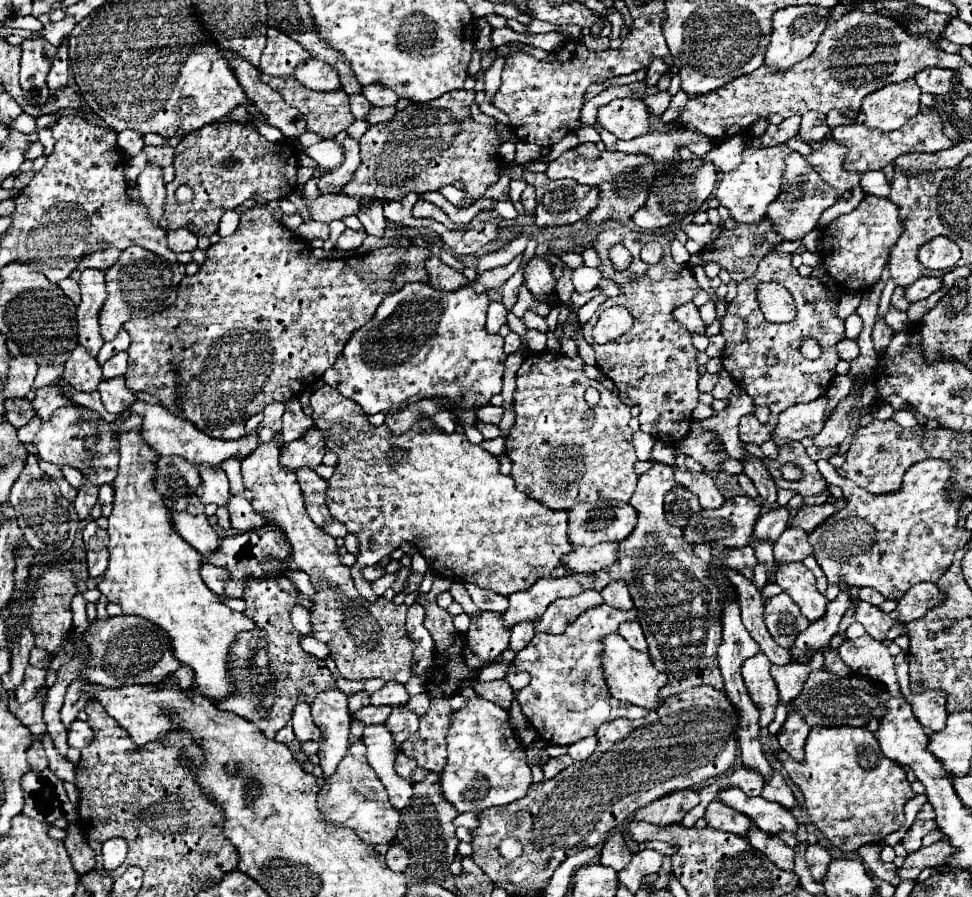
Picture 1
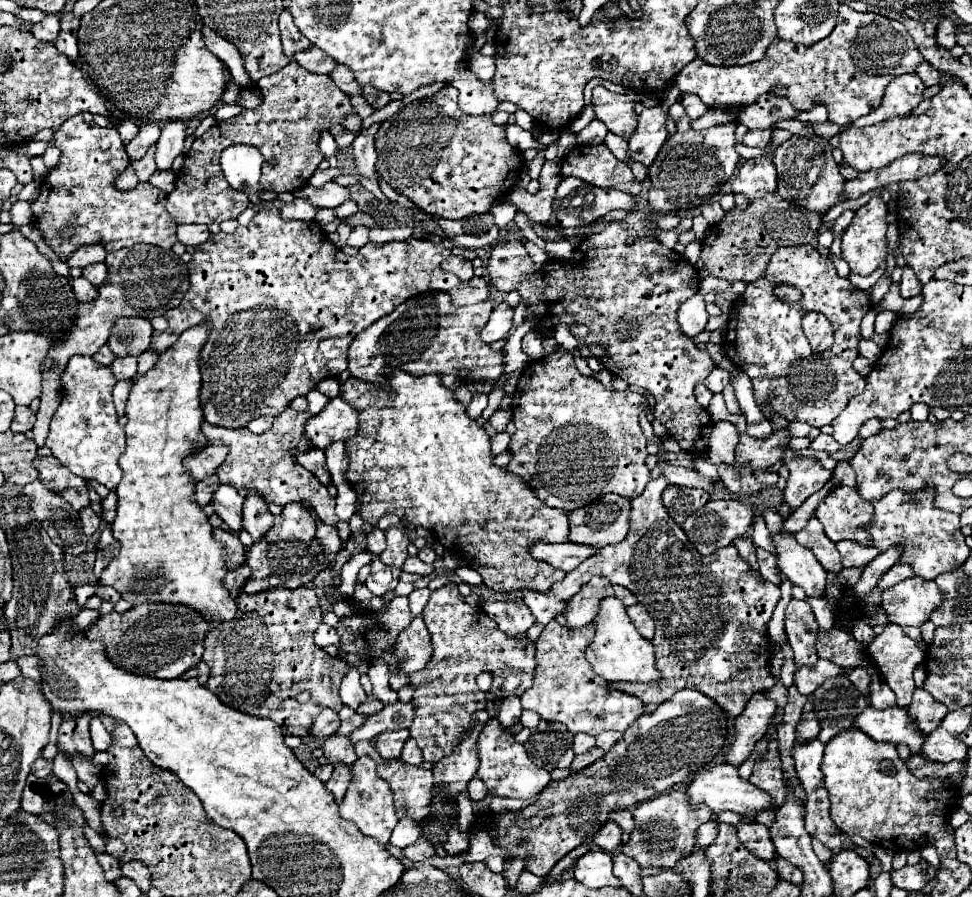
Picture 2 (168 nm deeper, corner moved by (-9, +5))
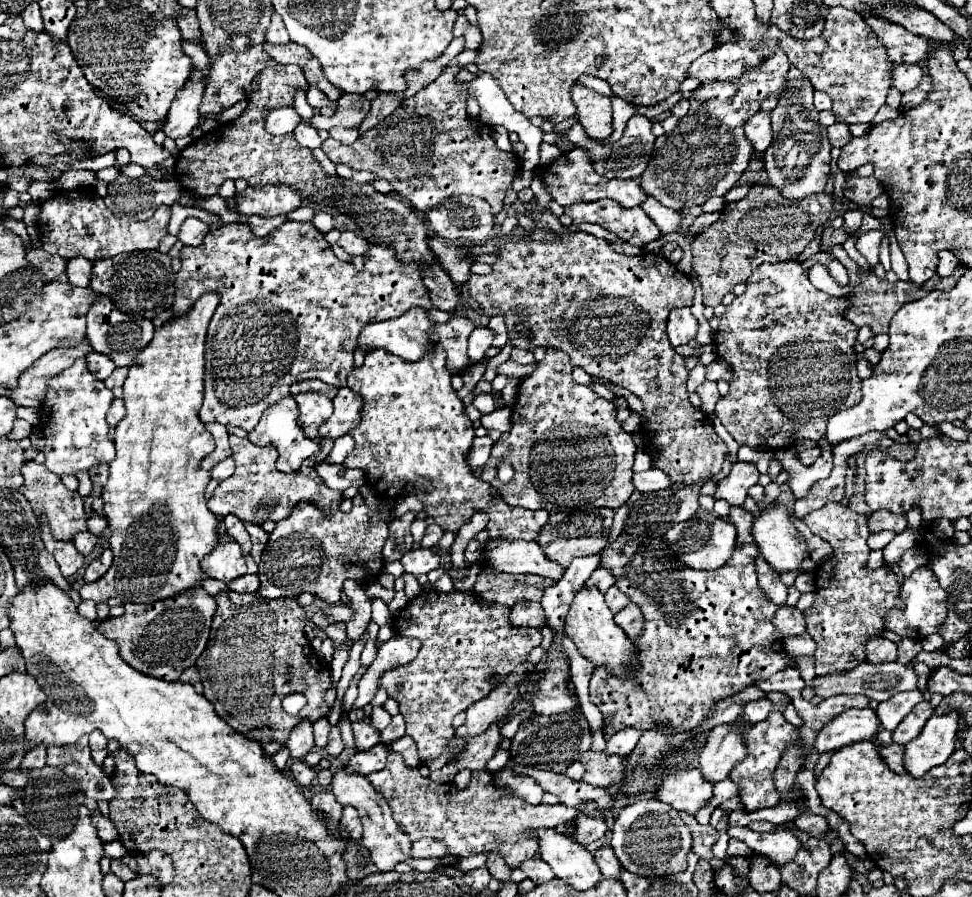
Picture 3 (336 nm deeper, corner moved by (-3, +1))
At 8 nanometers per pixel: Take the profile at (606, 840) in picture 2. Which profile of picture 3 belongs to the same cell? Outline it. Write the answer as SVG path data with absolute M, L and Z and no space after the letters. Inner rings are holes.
M579 815L573 827L573 839L581 845L589 845L601 837L605 837L607 833L607 825L603 819L599 817L587 817L587 815Z

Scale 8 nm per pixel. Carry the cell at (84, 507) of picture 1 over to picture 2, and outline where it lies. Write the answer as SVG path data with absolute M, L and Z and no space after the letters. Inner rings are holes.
M91 505L83 507L83 509L79 511L79 515L81 515L81 521L83 521L83 531L85 531L85 535L91 537L91 535L101 527L101 517L91 509Z

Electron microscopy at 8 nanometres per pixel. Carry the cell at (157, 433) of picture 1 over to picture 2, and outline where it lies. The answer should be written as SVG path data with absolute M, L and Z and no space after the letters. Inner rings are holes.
M313 389L307 393L307 401L309 401L309 409L305 413L297 413L287 405L285 411L275 417L271 429L267 429L261 435L255 435L249 429L231 431L225 427L215 427L209 425L207 421L203 421L201 431L207 437L207 445L211 445L211 441L223 441L229 447L223 465L219 465L217 469L219 483L253 487L267 499L267 503L277 503L277 505L287 505L291 501L303 501L303 499L311 501L311 507L315 509L317 517L327 525L335 525L337 523L335 499L329 495L327 487L311 471L297 465L291 457L291 449L299 447L305 451L309 447L309 439L305 435L305 421L317 415L329 403L329 397L325 397L319 389Z

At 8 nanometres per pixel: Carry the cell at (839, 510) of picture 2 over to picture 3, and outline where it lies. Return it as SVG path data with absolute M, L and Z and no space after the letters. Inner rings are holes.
M827 503L809 513L803 523L833 547L833 555L815 571L815 603L805 611L807 633L817 641L815 673L817 677L849 671L861 661L867 661L865 645L869 639L885 631L885 617L889 609L903 609L897 575L887 569L869 569L869 527L867 517L853 513L841 503Z

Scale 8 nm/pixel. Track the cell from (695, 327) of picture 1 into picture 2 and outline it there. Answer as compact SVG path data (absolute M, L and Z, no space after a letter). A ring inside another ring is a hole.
M695 293L693 297L689 297L677 311L677 321L683 333L689 337L699 335L705 329L707 319L709 319L709 313L705 309L705 299L701 293Z

